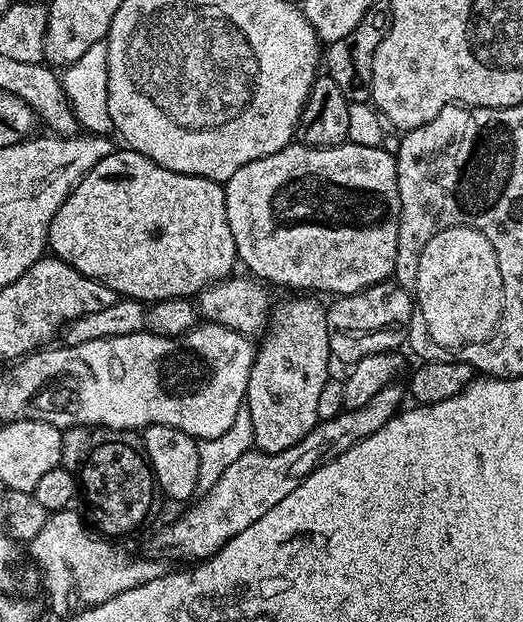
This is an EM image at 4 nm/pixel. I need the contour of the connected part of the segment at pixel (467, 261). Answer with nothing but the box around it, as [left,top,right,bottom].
[418,226,504,349]

